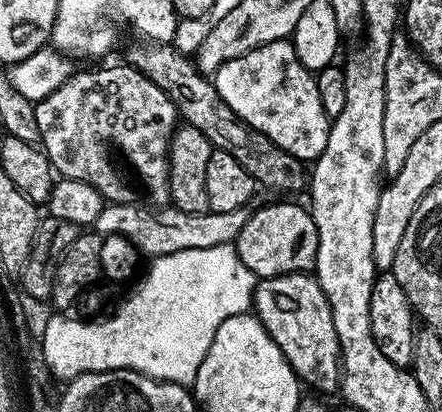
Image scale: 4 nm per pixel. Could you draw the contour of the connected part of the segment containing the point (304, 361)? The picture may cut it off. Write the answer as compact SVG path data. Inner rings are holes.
M292 272L286 276L262 279L253 291L252 311L257 321L271 334L275 346L287 358L291 370L302 385L310 384L312 391L338 391L341 382L341 351L339 338L335 338L335 321L331 319L331 306L319 286L316 275Z

